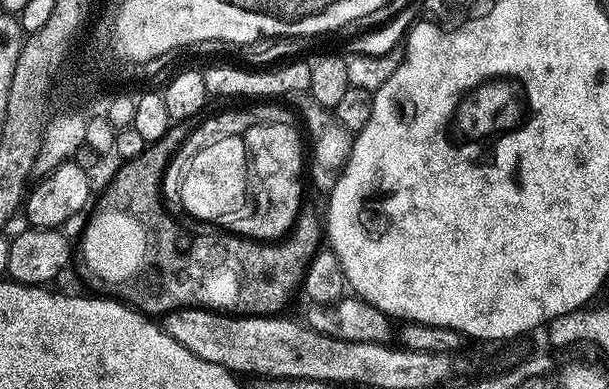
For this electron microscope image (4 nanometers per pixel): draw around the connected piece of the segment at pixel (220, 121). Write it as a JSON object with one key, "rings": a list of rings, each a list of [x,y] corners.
{"rings":[[[257,102],[254,108],[249,108],[244,112],[243,109],[237,108],[234,112],[217,112],[204,117],[206,122],[215,122],[215,142],[219,138],[231,138],[238,134],[243,134],[245,149],[249,155],[249,171],[251,173],[251,196],[255,203],[252,205],[248,214],[242,214],[232,221],[232,231],[238,236],[247,236],[254,240],[262,242],[272,242],[288,233],[293,227],[293,221],[297,219],[297,211],[301,209],[303,197],[301,197],[301,167],[303,169],[307,164],[307,156],[301,153],[301,136],[292,128],[291,125],[285,124],[291,115],[288,107],[282,106],[277,102]]]}

